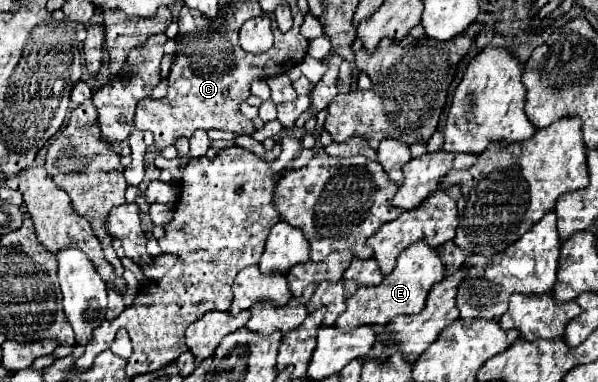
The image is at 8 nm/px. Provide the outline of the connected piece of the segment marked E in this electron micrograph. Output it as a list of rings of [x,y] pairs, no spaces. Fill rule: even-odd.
[[[418,240],[410,244],[398,256],[396,268],[378,286],[360,286],[350,298],[346,298],[346,310],[338,316],[336,326],[350,330],[360,324],[388,324],[398,314],[418,314],[424,308],[428,290],[444,278],[444,264],[438,248]]]

